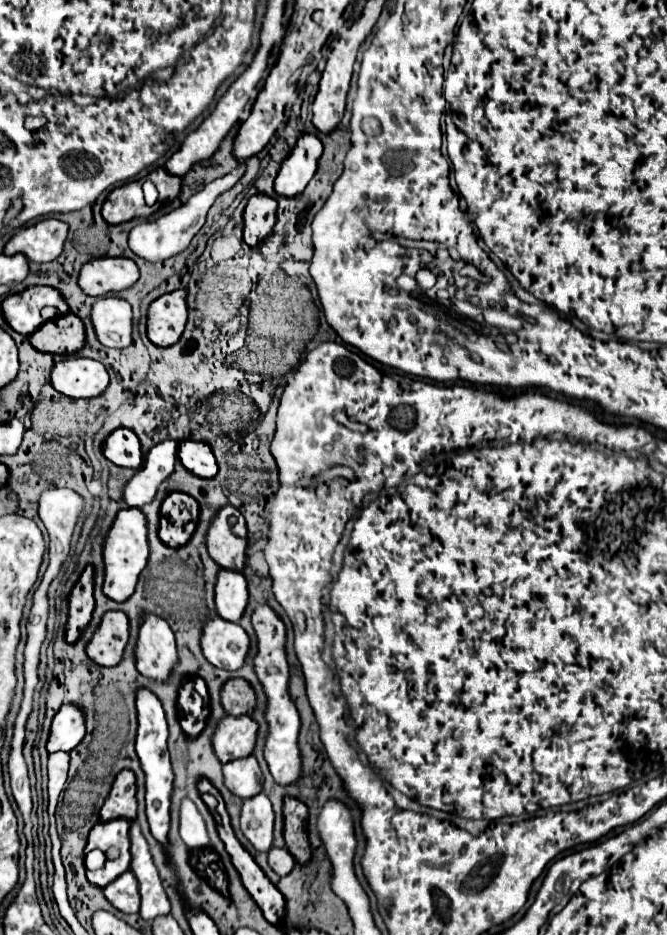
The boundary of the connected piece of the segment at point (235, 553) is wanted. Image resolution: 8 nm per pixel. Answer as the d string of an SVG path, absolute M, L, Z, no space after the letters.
M223 506L209 524L207 530L207 552L209 556L227 570L241 570L245 566L247 530L241 512L233 506Z

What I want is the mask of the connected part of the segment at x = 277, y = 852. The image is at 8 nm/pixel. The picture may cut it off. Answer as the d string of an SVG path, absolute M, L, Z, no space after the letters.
M271 848L267 862L279 876L287 876L295 866L295 858L285 848Z

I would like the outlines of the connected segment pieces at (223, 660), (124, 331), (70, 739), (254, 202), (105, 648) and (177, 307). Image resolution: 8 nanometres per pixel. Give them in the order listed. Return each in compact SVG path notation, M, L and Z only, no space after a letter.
M217 616L203 622L203 628L201 628L201 652L205 654L205 658L213 666L223 668L227 672L235 672L235 670L239 670L243 666L247 650L249 650L249 636L245 634L245 630L239 624L225 622L223 618L217 618Z
M107 296L91 306L91 322L97 340L107 348L127 348L131 344L131 304L123 298Z
M63 704L61 710L55 714L49 740L47 740L47 752L71 752L77 742L85 736L85 724L83 724L83 712L81 708L75 708L73 704Z
M255 194L249 198L243 212L243 240L247 246L257 246L275 226L277 200L267 194Z
M107 612L101 618L93 638L85 646L87 656L97 666L117 666L123 658L123 648L129 640L129 622L123 612Z
M175 290L157 298L147 310L147 338L155 346L171 346L179 340L187 322L187 290Z

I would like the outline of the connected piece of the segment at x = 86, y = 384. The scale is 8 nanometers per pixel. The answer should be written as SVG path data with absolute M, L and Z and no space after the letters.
M67 358L53 366L51 386L69 398L99 396L109 384L105 366L91 358Z

